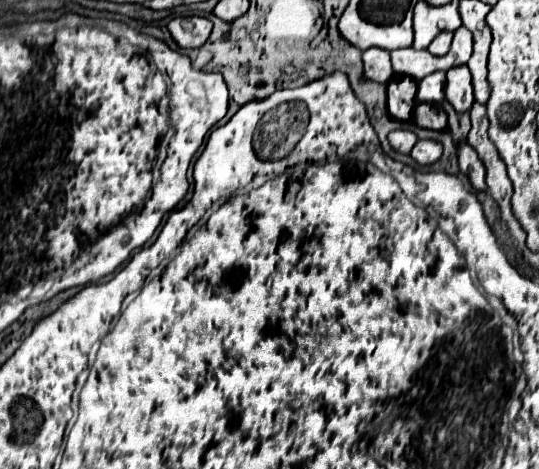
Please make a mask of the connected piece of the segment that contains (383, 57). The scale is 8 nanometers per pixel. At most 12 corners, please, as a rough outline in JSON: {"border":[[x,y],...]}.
{"border":[[380,48],[362,54],[364,78],[388,84],[394,78],[390,54]]}

